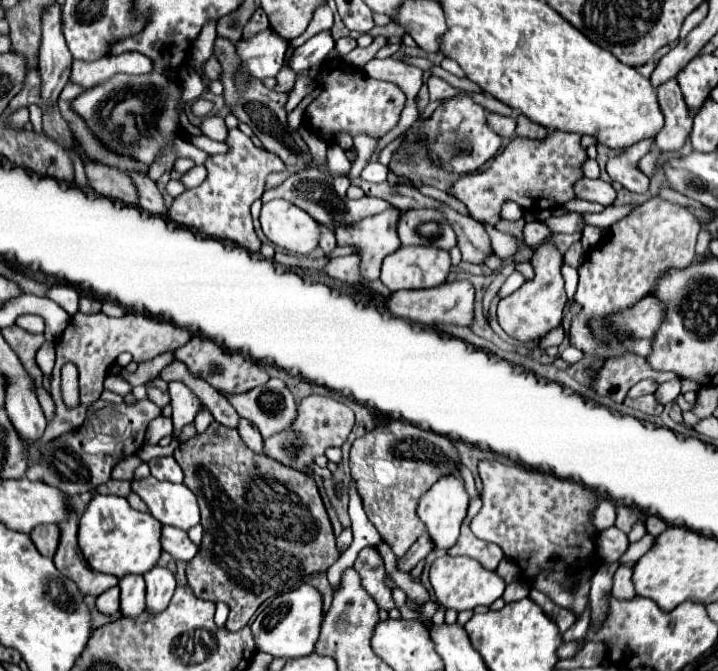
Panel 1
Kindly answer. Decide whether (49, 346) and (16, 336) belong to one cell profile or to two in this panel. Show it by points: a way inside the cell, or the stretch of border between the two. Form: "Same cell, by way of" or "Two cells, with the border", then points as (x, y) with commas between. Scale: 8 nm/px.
Two cells, with the border (41, 370), (36, 362), (36, 354), (47, 340)

